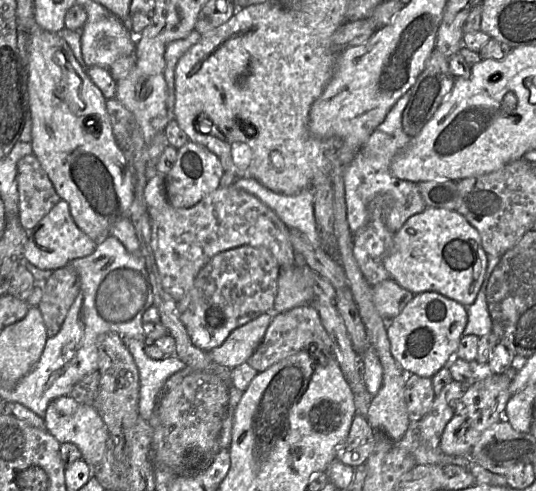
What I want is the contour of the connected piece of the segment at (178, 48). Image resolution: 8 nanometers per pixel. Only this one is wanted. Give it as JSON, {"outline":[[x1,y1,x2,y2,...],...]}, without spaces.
{"outline":[[196,30,192,32,183,39,178,39,170,42,165,49,165,69,164,77,167,84,167,102,166,106,168,109,168,115,170,120,171,114,173,113,175,107,175,68,181,57,189,50,193,45,195,45,201,38,201,34]]}

